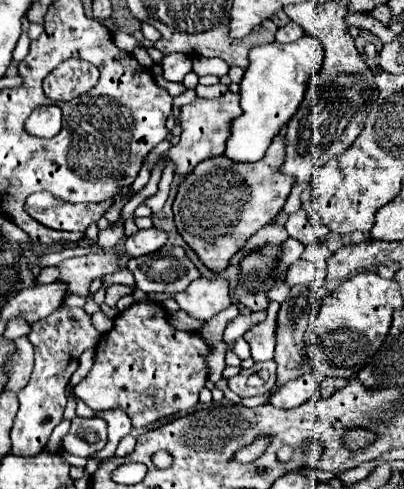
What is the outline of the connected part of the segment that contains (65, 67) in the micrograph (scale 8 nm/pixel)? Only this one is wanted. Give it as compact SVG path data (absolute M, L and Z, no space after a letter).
M68 59L60 63L44 81L44 93L52 101L72 101L82 93L88 93L98 81L98 69L80 59Z

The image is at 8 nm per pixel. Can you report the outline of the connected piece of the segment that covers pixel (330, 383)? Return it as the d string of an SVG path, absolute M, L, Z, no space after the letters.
M326 377L326 379L322 381L320 397L330 397L334 391L338 391L338 389L342 389L342 387L346 387L346 385L348 385L348 379L330 379L330 377Z

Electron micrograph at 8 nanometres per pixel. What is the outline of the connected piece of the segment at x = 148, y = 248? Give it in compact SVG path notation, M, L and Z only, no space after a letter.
M156 227L138 231L138 233L134 233L134 235L130 235L126 239L126 253L130 257L140 257L140 255L154 253L162 245L166 245L166 239L168 239L168 235L164 231L160 231L160 229L156 229Z

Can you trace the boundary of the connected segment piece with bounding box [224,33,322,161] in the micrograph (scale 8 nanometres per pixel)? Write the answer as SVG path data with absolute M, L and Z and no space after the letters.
M304 33L292 43L268 43L250 49L250 67L240 83L244 113L232 121L232 135L226 145L226 155L234 161L260 161L276 133L292 119L304 99L308 77L322 65L322 43L318 37Z

